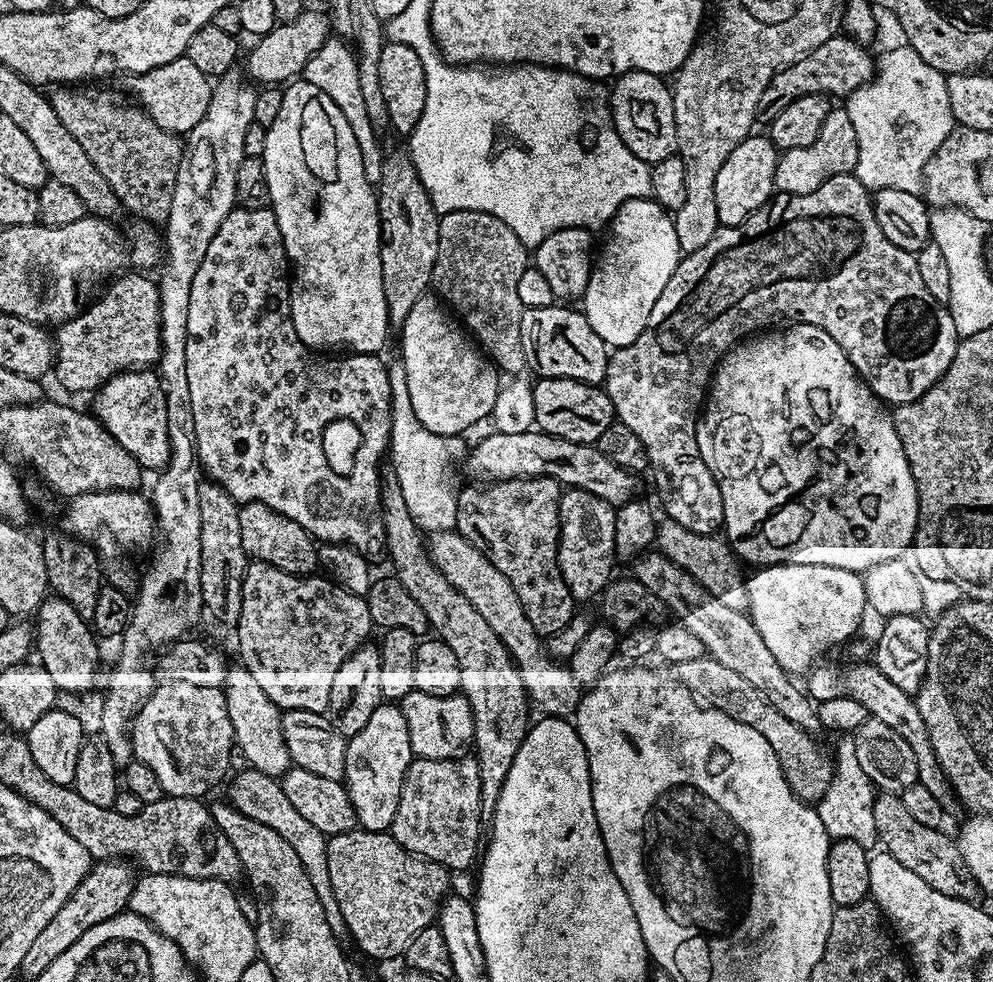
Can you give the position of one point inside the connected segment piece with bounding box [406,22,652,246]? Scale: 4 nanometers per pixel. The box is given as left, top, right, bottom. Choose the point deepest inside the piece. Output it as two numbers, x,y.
535,146

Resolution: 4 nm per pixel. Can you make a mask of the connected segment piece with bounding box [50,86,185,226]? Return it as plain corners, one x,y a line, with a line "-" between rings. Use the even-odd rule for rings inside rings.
60,86
55,89
56,93
51,93
50,99
54,110
58,114
58,118
62,118
62,126
66,126
66,130
70,130
70,134
74,134
74,138
78,138
78,142
82,142
82,150
86,150
86,154
90,154
90,162
94,162
94,166
98,166
98,170
102,174
102,178
106,178
106,182
110,182
110,186
114,190
114,194
120,199
120,207
125,213
133,212
135,219
140,222
147,222
153,226
160,226
165,223
170,214
170,202
174,202
174,182
178,174
178,166
180,160
184,157
185,141
181,139
175,132
167,132
162,130
162,126
158,126
146,115
142,108
135,103
119,104
116,96
108,88
92,88
96,86
88,86
85,92
75,92
77,89
72,86

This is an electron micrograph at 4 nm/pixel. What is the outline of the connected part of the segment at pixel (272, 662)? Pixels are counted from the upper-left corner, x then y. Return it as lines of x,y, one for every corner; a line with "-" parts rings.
266,562
249,563
244,572
242,614
234,625
236,644
240,647
239,663
254,674
254,682
262,686
266,698
281,710
293,708
327,713
330,685
334,683
334,674
338,674
338,666
369,639
368,631
373,628
367,599
355,596
323,575
286,574
286,570
278,570

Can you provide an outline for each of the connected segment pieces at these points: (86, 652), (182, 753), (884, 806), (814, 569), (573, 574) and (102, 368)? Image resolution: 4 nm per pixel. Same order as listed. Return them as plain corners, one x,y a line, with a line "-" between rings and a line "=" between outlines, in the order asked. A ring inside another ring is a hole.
55,594
49,595
40,604
34,613
34,652
40,660
39,667
46,670
46,674
50,674
50,678
54,678
54,686
61,693
64,692
84,692
96,680
96,663
100,660
100,648
98,637
90,627
89,621
83,620
82,617
74,610
74,606
70,606
70,602
66,602
62,597
=
173,680
157,683
132,719
130,739
133,757
146,762
146,766
154,770
158,782
162,782
162,790
169,796
207,797
207,792
224,775
229,775
227,763
234,743
234,730
230,726
230,714
226,710
226,698
221,689
=
880,792
873,808
879,843
883,851
898,858
898,862
902,862
906,870
918,874
918,878
934,886
934,890
959,900
975,901
977,899
976,879
972,877
972,871
966,866
960,853
960,845
955,839
951,840
940,828
922,826
922,822
917,822
910,814
910,810
906,810
906,806
895,792
=
765,564
753,572
746,580
746,611
778,666
793,678
811,672
831,648
847,645
864,620
868,603
859,572
817,564
=
565,487
560,494
560,545
556,561
573,601
599,597
613,579
612,563
617,563
614,522
616,508
581,488
=
132,270
127,274
120,274
115,277
107,285
108,289
104,293
101,291
99,295
95,297
81,311
78,316
71,316
69,320
65,320
63,324
59,325
54,332
54,377
68,392
89,392
89,394
95,393
106,381
110,380
112,376
118,375
120,372
127,372
129,370
137,369
151,369
153,366
160,363
160,290
155,279
152,280
148,274
141,274
139,271

